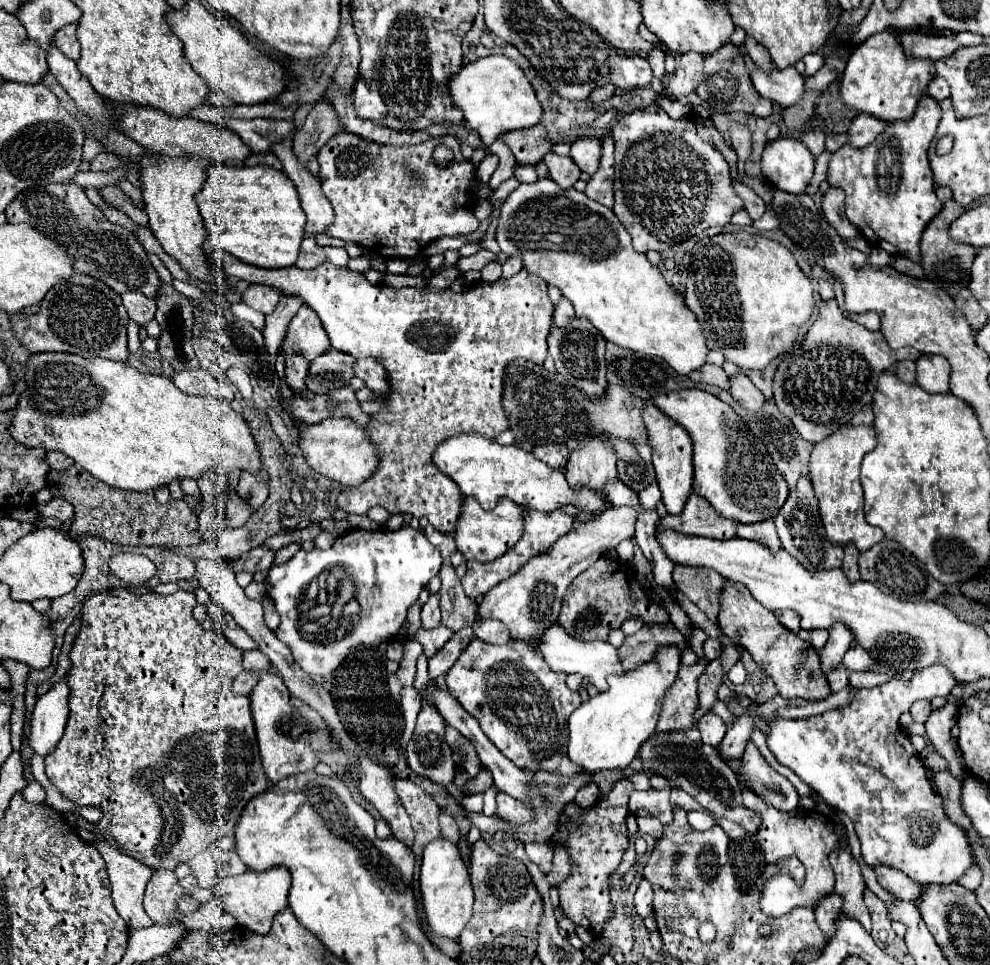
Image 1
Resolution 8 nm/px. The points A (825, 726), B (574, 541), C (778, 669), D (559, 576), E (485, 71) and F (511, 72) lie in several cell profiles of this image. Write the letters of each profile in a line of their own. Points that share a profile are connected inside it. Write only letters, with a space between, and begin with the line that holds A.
A
B D
C
E F

